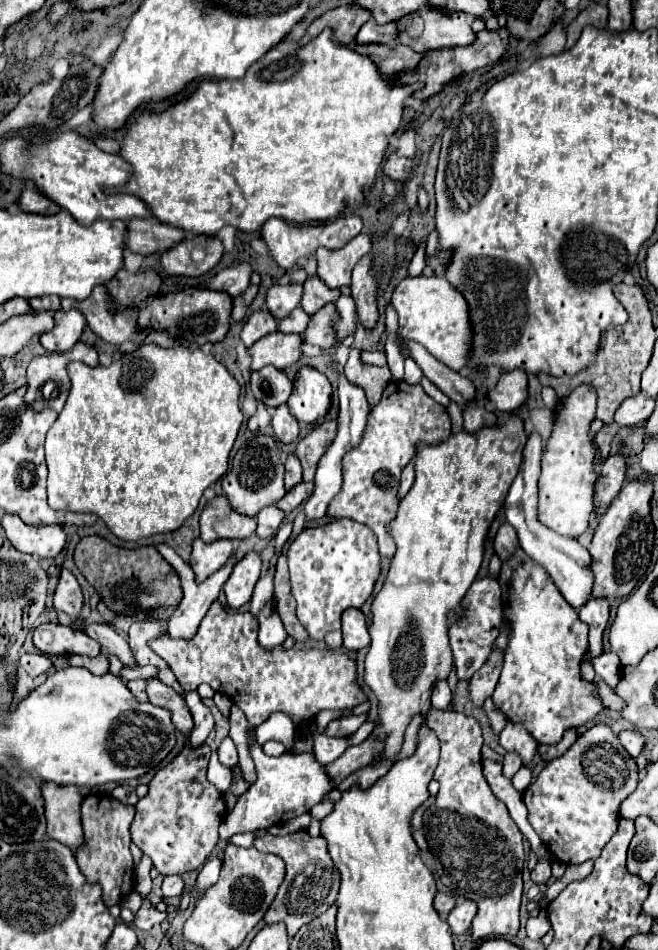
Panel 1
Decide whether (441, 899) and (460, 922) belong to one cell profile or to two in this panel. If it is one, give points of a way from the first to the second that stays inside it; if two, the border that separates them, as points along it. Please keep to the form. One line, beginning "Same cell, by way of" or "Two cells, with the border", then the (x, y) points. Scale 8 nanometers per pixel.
Two cells, with the border (447, 920), (450, 911), (452, 911), (452, 909), (454, 909), (454, 907), (457, 905), (458, 899)

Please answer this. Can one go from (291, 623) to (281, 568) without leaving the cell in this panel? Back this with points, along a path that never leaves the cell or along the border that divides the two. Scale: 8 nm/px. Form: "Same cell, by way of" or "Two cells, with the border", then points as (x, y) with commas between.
Same cell, by way of (286, 615)

